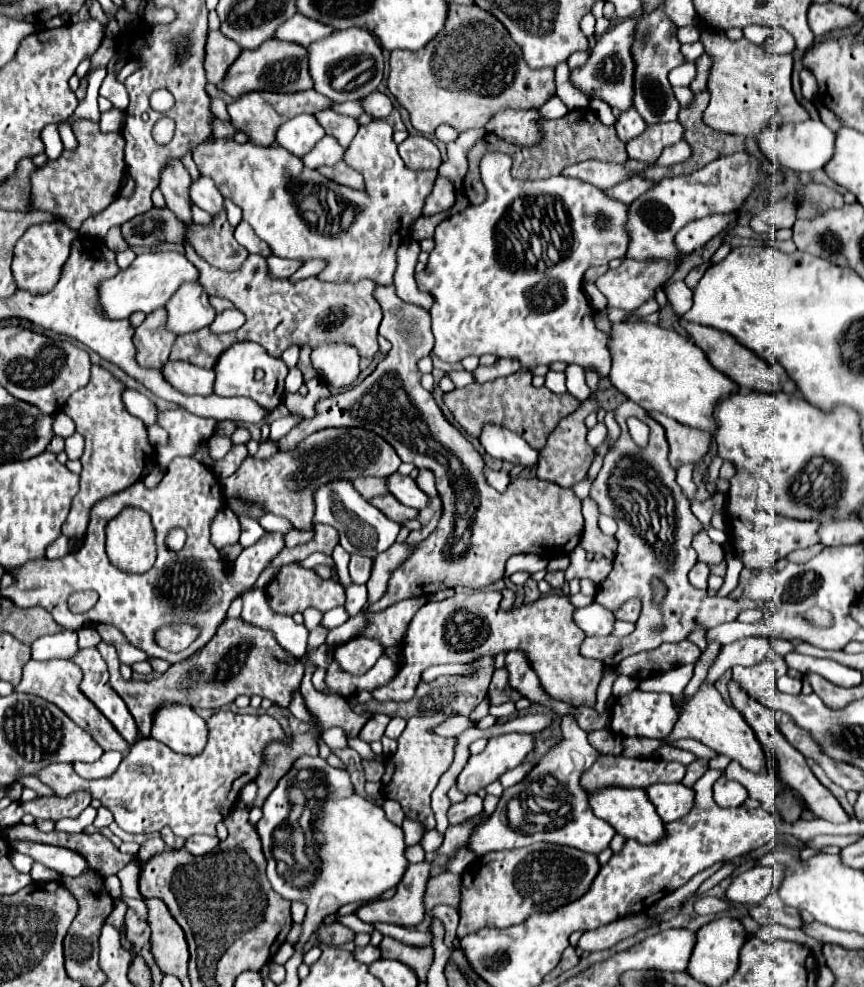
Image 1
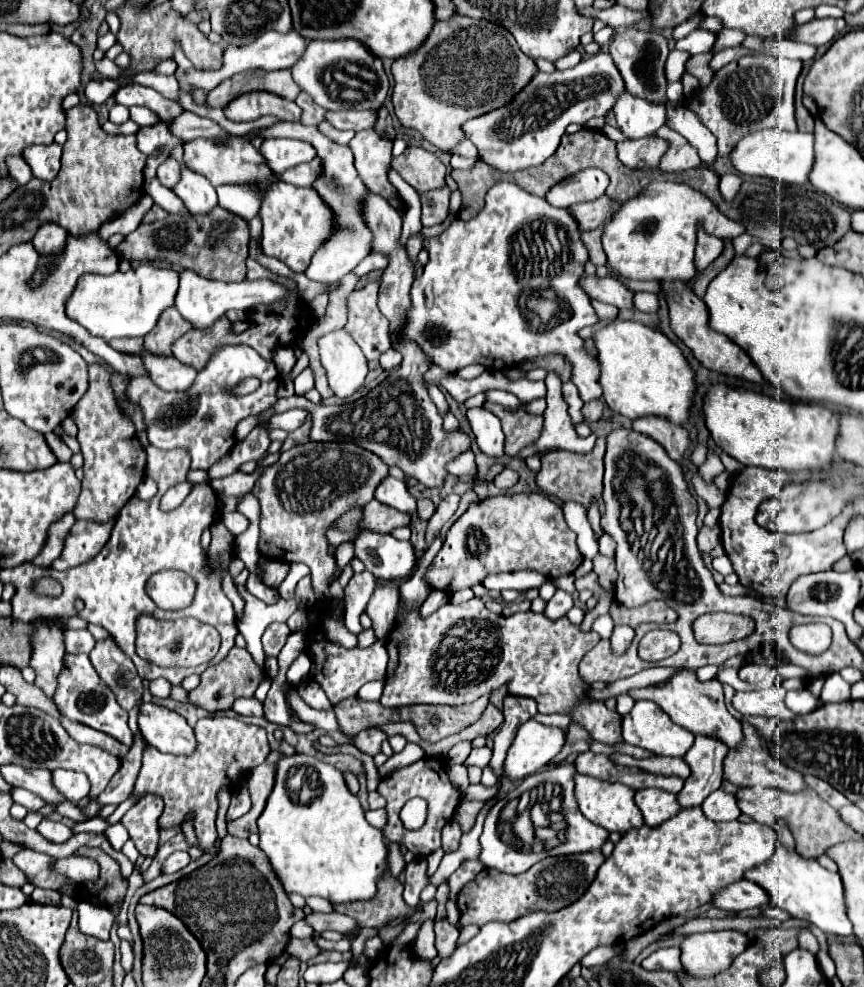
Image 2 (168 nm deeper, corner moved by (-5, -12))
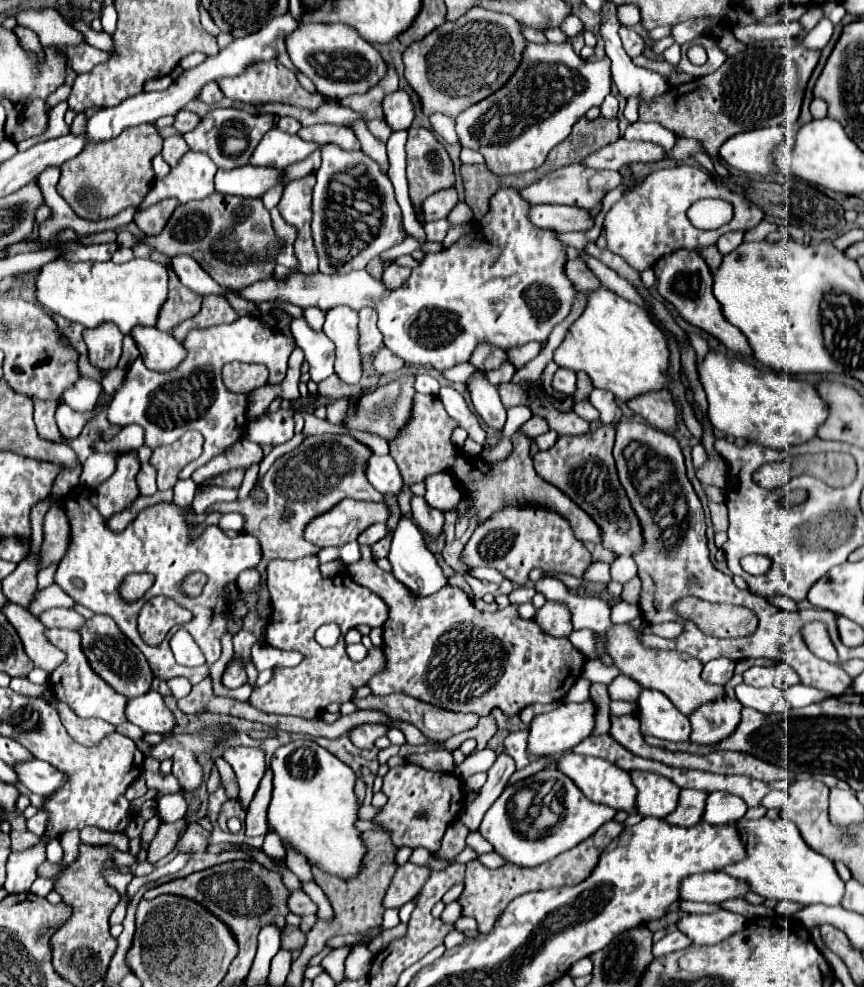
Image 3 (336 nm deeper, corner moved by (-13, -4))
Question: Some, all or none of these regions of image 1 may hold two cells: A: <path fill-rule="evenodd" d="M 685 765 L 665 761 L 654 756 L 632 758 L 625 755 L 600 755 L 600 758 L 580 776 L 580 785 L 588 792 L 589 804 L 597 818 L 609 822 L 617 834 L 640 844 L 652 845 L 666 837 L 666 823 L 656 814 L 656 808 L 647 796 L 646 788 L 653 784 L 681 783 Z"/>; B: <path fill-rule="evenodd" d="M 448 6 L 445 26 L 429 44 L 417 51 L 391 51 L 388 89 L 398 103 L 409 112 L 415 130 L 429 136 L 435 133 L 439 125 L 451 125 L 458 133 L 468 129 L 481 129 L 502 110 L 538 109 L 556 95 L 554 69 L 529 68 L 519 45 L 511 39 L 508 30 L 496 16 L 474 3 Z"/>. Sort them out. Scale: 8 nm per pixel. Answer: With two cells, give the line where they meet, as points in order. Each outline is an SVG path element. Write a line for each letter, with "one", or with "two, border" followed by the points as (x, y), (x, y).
A: two, border (645, 790), (636, 787), (612, 786), (602, 787), (588, 795)
B: one

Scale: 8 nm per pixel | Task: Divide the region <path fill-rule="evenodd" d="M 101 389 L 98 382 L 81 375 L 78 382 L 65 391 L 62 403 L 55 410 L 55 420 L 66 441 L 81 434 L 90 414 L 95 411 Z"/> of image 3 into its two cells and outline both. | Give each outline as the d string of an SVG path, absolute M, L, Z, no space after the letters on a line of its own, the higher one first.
M81 375L72 388L63 394L64 403L68 404L74 412L80 414L92 414L95 411L96 400L100 395L101 385L92 379Z
M64 401L58 404L57 409L55 410L55 420L58 429L66 441L78 437L89 418L90 414L74 412L74 410L72 410L68 404L64 403Z

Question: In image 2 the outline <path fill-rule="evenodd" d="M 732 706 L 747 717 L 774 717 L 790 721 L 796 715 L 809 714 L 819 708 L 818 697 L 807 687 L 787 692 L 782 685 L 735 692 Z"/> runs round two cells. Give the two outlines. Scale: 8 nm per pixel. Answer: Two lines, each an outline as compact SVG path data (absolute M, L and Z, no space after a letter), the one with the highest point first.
M782 685L758 690L735 692L732 698L732 706L747 717L774 717L776 719L790 721L797 714L790 711L785 703L787 691Z
M807 687L789 691L785 694L785 703L794 714L804 715L819 708L818 697L814 696Z

